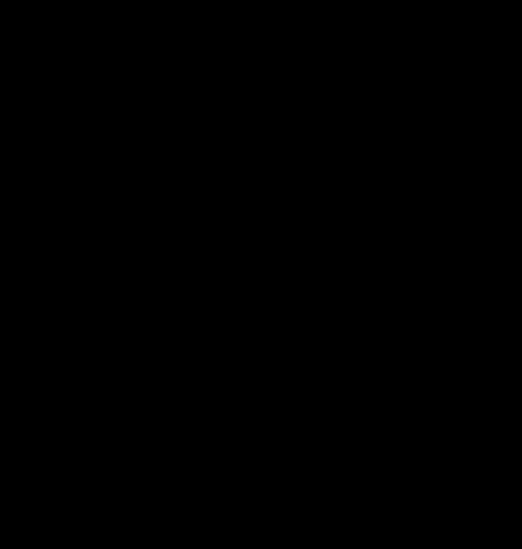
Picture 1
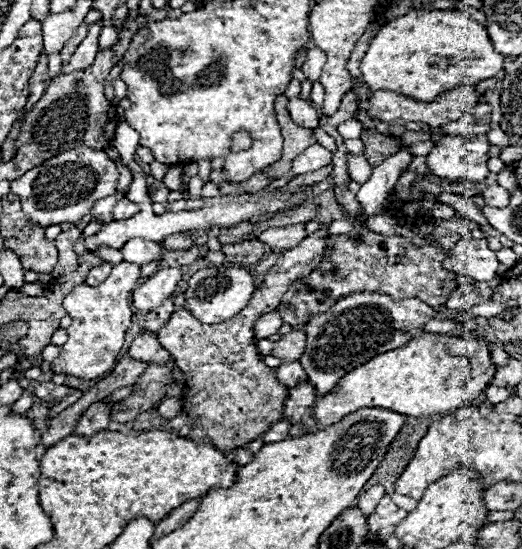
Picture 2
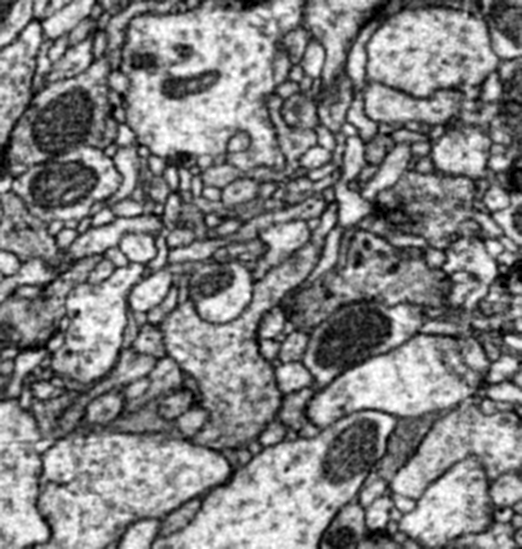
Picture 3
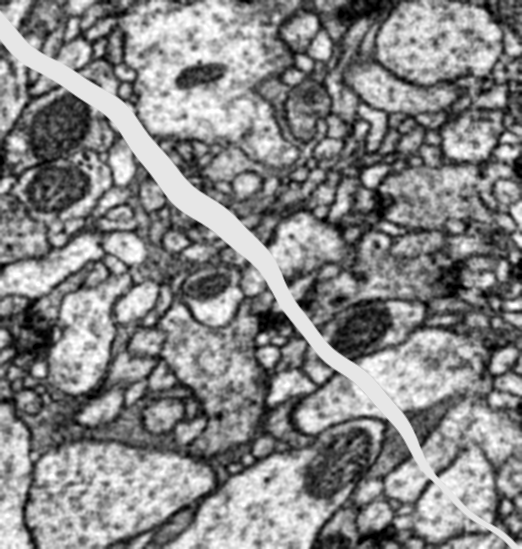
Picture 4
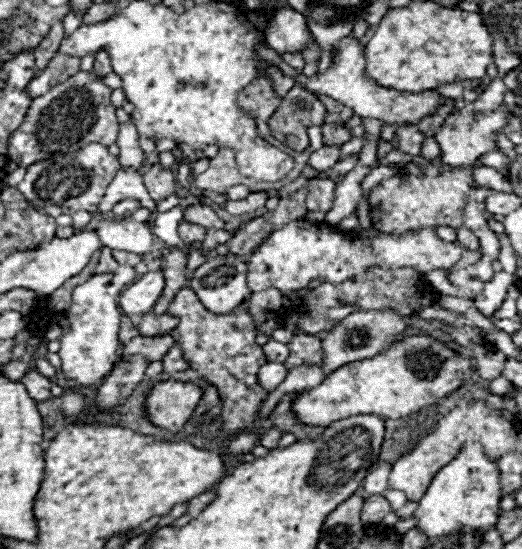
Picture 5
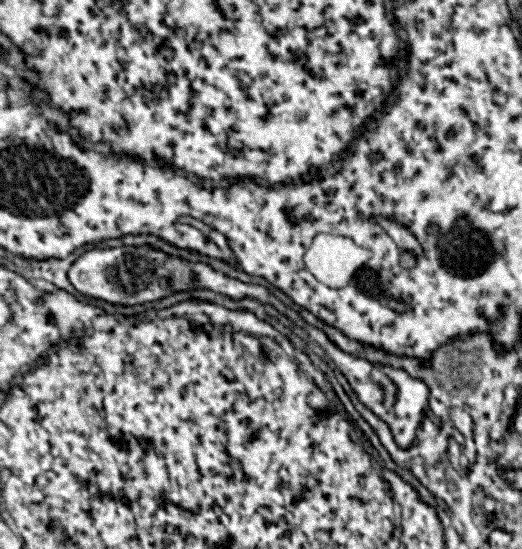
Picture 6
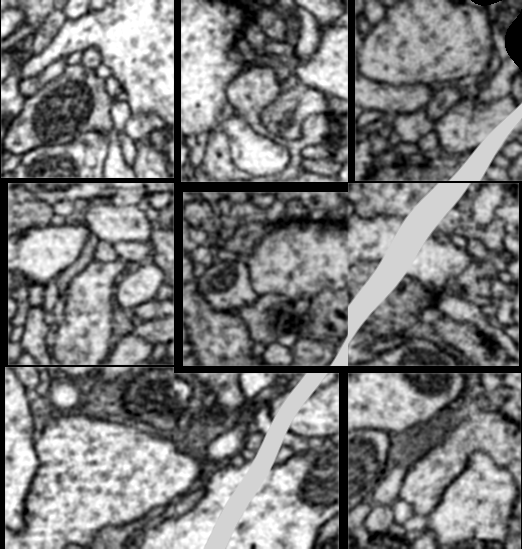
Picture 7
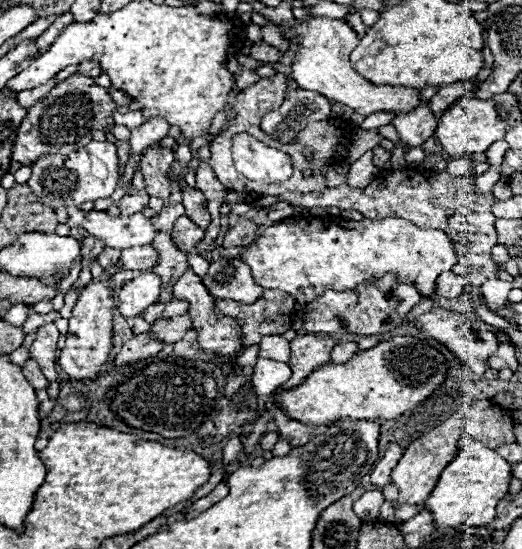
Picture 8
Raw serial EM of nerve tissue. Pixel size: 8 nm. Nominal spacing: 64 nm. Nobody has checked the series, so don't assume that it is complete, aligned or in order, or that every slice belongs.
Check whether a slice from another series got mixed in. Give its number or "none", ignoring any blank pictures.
6

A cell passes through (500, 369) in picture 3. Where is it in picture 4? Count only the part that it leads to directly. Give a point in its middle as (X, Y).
(502, 361)

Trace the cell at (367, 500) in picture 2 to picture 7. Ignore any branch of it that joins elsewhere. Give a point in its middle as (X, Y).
(387, 493)

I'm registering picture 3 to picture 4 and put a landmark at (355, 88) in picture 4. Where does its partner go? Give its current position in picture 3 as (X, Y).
(346, 97)

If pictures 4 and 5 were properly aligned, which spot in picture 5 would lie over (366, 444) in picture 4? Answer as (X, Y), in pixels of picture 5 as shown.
(372, 438)

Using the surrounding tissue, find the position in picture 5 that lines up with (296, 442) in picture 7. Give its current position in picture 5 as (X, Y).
(299, 430)

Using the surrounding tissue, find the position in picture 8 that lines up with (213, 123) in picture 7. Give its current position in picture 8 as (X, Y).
(217, 132)

